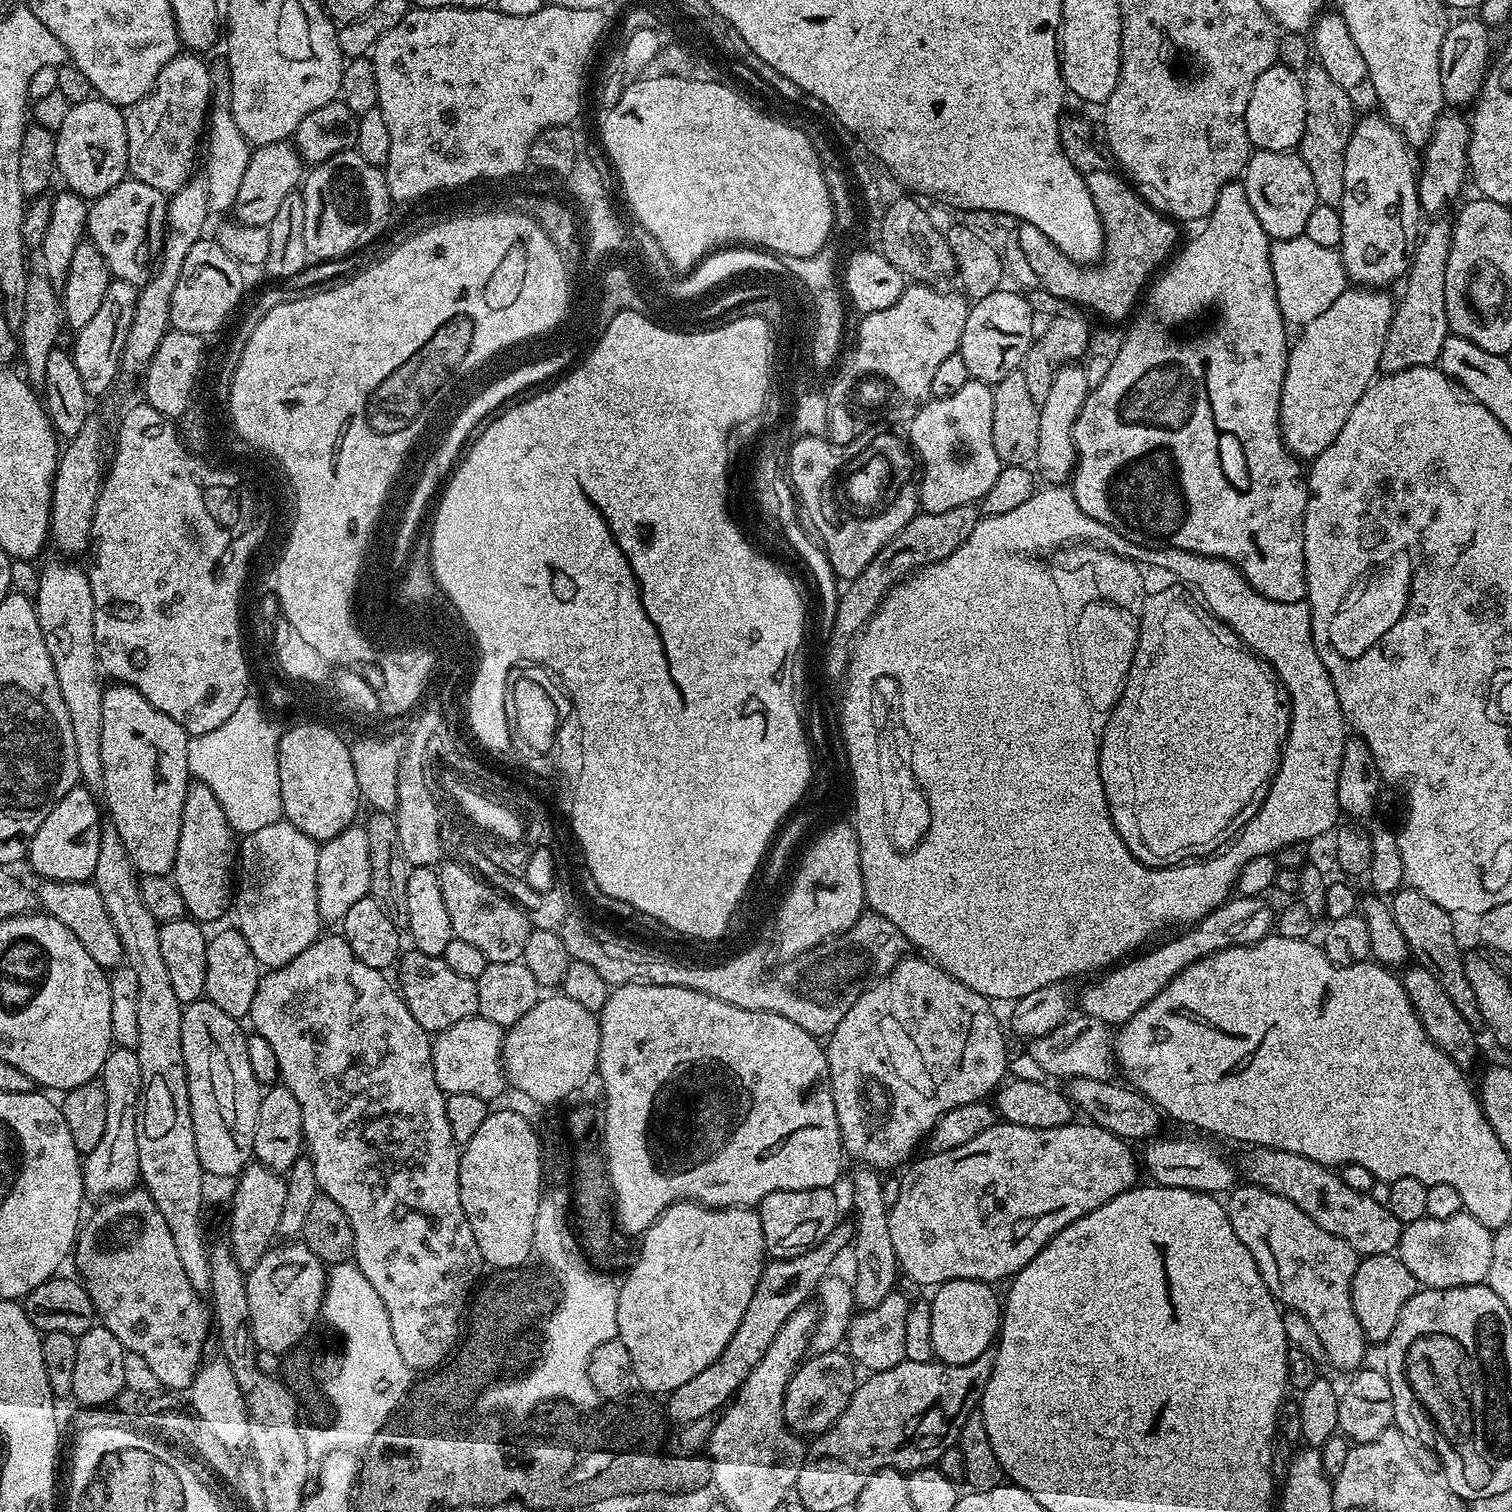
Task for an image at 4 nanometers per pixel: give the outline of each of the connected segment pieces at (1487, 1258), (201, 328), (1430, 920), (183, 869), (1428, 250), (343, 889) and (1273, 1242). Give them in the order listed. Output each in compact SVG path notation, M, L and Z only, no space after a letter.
M1465 1211L1448 1219L1424 1217L1401 1229L1396 1255L1414 1274L1419 1285L1427 1288L1463 1288L1483 1283L1493 1258L1493 1231Z
M202 238L190 246L190 254L186 254L186 262L182 262L182 274L178 274L178 286L174 286L174 294L170 298L170 325L178 330L186 330L186 334L198 334L205 338L211 337L211 332L216 332L224 324L224 319L235 310L244 296L244 276L242 265L215 239Z
M1407 886L1401 887L1391 897L1390 907L1394 922L1398 922L1398 930L1402 930L1402 935L1406 938L1411 959L1419 967L1430 970L1430 974L1434 974L1442 990L1446 990L1450 1002L1454 1002L1454 1006L1462 1010L1465 1018L1473 1022L1479 1021L1480 1011L1478 1002L1474 998L1474 990L1470 990L1470 982L1466 982L1463 963L1458 956L1456 960L1455 954L1452 953L1456 948L1456 940L1452 937L1453 913L1442 910L1442 906L1430 902L1426 894L1418 894L1418 890Z
M193 783L183 803L182 827L172 879L183 898L185 911L202 924L220 919L231 903L234 867L238 858L236 834L213 791L202 783Z
M1436 218L1432 225L1423 229L1412 254L1406 273L1408 285L1404 288L1404 301L1399 301L1392 316L1392 325L1382 346L1380 372L1401 372L1411 368L1426 368L1435 365L1440 351L1450 335L1446 318L1446 262L1450 258L1452 227L1444 218Z
M353 826L342 830L334 838L320 844L318 854L318 882L316 897L321 921L343 921L346 910L370 893L370 842L363 827Z
M1245 1183L1244 1188L1240 1187L1233 1187L1226 1200L1230 1226L1234 1226L1234 1234L1238 1234L1242 1246L1250 1250L1266 1286L1314 1326L1325 1347L1328 1364L1347 1374L1355 1373L1370 1347L1352 1301L1352 1284L1361 1257L1342 1238L1334 1238L1334 1234L1322 1230L1318 1222L1302 1214L1286 1198L1257 1184Z

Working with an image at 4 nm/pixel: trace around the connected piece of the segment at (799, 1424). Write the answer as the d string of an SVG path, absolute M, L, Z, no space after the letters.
M847 1351L817 1352L799 1365L784 1391L784 1422L796 1434L819 1434L840 1417L858 1383L857 1365Z

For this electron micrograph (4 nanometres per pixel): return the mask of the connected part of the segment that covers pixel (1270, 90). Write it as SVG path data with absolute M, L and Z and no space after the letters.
M1285 64L1272 65L1254 82L1250 102L1246 102L1246 134L1253 149L1261 152L1291 152L1299 149L1306 130L1306 94L1303 79Z

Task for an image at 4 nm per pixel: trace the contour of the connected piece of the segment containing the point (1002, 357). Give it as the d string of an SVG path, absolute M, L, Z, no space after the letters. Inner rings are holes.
M1001 290L975 301L969 307L959 354L966 358L966 370L971 379L991 386L1023 365L1034 339L1032 308L1019 296L1021 293L1016 292Z

